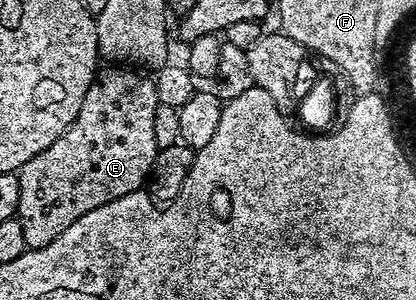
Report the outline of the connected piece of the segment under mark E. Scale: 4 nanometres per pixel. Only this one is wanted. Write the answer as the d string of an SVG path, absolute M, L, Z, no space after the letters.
M128 66L104 67L92 79L90 90L86 90L86 98L82 98L82 110L78 110L76 121L49 148L42 150L42 154L34 154L30 162L18 169L20 197L16 216L29 249L54 242L54 238L70 230L82 214L98 210L98 206L106 206L106 202L114 202L131 192L141 191L152 174L158 151L154 142L154 110L160 105L153 77Z

